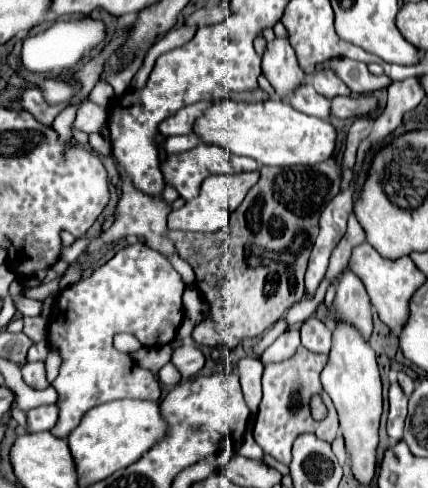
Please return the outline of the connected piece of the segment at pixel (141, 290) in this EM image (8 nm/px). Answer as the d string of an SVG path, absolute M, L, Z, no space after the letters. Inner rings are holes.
M135 243L135 245L127 245L125 249L117 251L105 265L97 267L89 277L83 277L79 283L73 283L73 285L69 285L67 289L59 291L57 301L55 301L53 307L51 307L49 325L47 325L47 341L49 341L49 347L55 349L55 351L59 353L59 357L61 357L59 377L57 377L55 383L53 383L53 387L55 387L57 393L59 393L59 401L57 401L57 407L59 407L59 423L51 429L51 433L53 433L55 437L67 439L67 433L71 433L71 431L81 423L81 417L83 417L91 407L95 407L95 405L99 405L99 403L107 403L107 401L115 401L115 399L149 399L149 401L157 401L159 395L161 395L159 383L157 383L157 379L153 377L153 373L151 373L151 371L133 369L135 365L131 365L129 355L119 353L119 351L113 347L113 335L117 335L117 333L131 333L131 335L135 335L135 337L141 341L141 345L167 345L167 343L171 343L171 339L175 339L175 335L177 335L177 327L179 327L181 321L183 321L181 295L183 295L183 291L185 291L185 283L183 283L183 279L179 277L179 273L177 273L175 269L171 269L171 265L169 265L167 261L159 261L159 263L153 263L153 261L151 261L151 263L137 263L137 249L139 249L139 247L137 247L137 243Z

